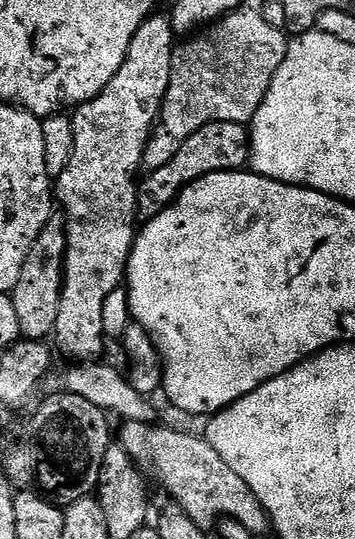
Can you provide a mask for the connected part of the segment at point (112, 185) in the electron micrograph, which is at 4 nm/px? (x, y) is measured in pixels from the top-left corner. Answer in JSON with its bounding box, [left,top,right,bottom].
[54,16,178,363]

